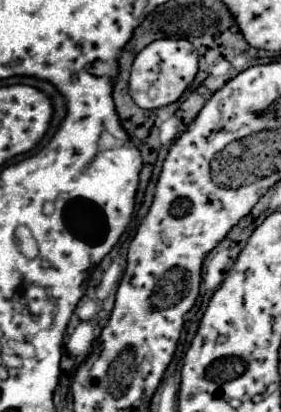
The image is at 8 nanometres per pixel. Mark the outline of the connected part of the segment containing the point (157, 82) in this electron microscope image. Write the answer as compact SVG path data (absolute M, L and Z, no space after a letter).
M159 39L147 45L133 61L129 93L143 109L157 109L177 101L197 75L197 53L185 39Z

